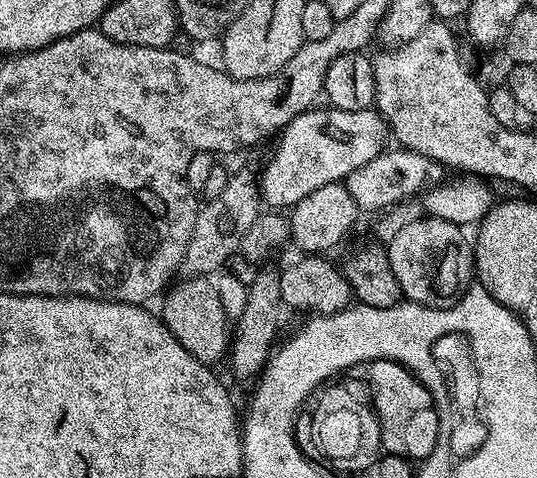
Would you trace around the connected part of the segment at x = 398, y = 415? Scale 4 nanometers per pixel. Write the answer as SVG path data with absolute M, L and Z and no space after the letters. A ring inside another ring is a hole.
M394 360L369 361L366 366L372 381L372 403L380 426L381 449L385 453L420 462L435 449L439 434L438 412L430 391L418 381L410 369Z

